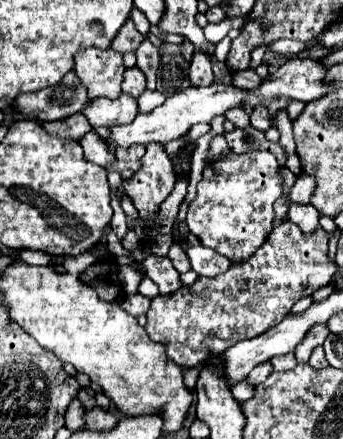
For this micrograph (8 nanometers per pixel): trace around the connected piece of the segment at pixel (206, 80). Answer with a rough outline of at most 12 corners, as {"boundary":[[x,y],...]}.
{"boundary":[[195,48],[189,78],[193,86],[213,84],[211,54]]}

